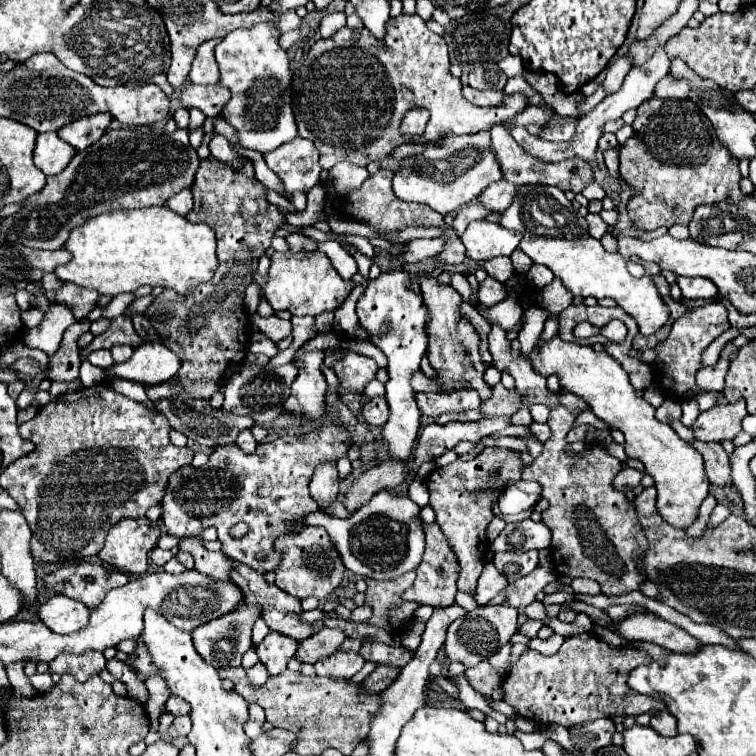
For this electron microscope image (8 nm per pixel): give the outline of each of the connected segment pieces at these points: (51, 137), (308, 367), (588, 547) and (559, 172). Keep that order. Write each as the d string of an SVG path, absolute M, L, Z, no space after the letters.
M44 132L44 134L38 134L38 140L36 140L34 164L46 176L52 176L64 170L74 154L76 150L68 146L64 140L60 140L56 132Z
M300 346L296 350L296 362L300 362L302 368L298 368L296 382L292 382L292 394L284 402L284 410L304 414L316 420L324 412L326 380L320 372L320 366L324 362L324 350L306 352L304 346Z
M564 404L550 410L548 426L552 434L544 442L542 454L522 468L522 480L538 482L542 486L542 498L548 500L548 508L542 512L542 522L552 532L554 570L558 574L568 574L570 578L596 580L602 594L620 596L638 590L640 582L646 580L638 570L638 560L648 542L638 524L632 502L624 492L612 488L612 480L622 470L622 462L610 456L600 444L590 446L584 454L568 454L566 434L580 412L584 410L568 410Z
M494 126L490 130L490 136L492 136L492 152L494 156L498 158L498 164L500 164L500 170L502 170L502 176L520 186L520 184L544 184L544 186L558 186L560 190L572 190L572 192L582 192L584 186L588 184L588 180L592 180L592 168L586 160L582 158L570 158L570 160L562 160L558 164L546 164L542 160L532 160L532 156L528 156L516 142L514 138L510 136L510 132L504 128L504 126Z

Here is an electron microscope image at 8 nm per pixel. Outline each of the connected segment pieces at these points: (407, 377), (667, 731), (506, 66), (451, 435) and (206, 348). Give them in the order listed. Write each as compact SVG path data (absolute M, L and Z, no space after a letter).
M390 270L368 282L366 292L356 304L360 326L370 334L370 342L380 348L388 358L388 382L386 400L390 408L388 422L382 426L382 454L390 460L406 462L412 456L414 442L420 430L420 408L416 404L416 392L412 388L412 374L420 370L420 362L426 354L426 308L420 294L408 290L408 272Z
M668 710L654 714L650 720L650 726L662 736L676 736L676 718Z
M506 56L504 60L500 60L498 62L498 66L504 70L504 74L508 76L508 78L512 78L512 76L520 76L522 74L522 58L520 56Z
M494 416L494 418L482 418L478 422L448 422L444 426L440 424L428 424L422 428L414 458L412 458L412 472L416 474L418 466L426 460L434 460L436 456L442 456L446 450L454 448L458 442L480 442L482 436L490 436L492 432L504 430L510 426L508 416Z
M210 156L200 162L192 192L194 208L186 214L186 220L192 224L208 224L216 232L220 266L214 278L196 286L192 294L180 296L172 290L164 290L152 302L154 308L170 312L166 322L152 320L152 324L162 334L162 344L178 354L182 368L170 384L150 386L150 400L166 398L174 394L176 388L186 388L192 396L210 400L214 390L224 386L244 364L248 340L248 314L242 302L244 288L252 280L258 258L270 246L274 230L284 222L284 214L266 200L264 186L254 178L252 162L246 162L240 170L232 170Z

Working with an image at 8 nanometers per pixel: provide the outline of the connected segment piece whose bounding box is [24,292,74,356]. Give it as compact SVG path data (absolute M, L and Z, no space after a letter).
M50 292L46 294L46 298L50 302L50 312L44 314L44 320L40 326L36 326L24 334L24 344L28 348L38 348L44 354L52 356L52 354L56 354L56 350L60 346L64 330L74 322L74 316L64 304L54 302Z

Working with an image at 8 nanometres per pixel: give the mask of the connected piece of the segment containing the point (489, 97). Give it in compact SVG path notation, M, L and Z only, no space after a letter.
M462 86L462 94L476 106L500 106L504 104L504 92L496 90L474 90L470 86Z

